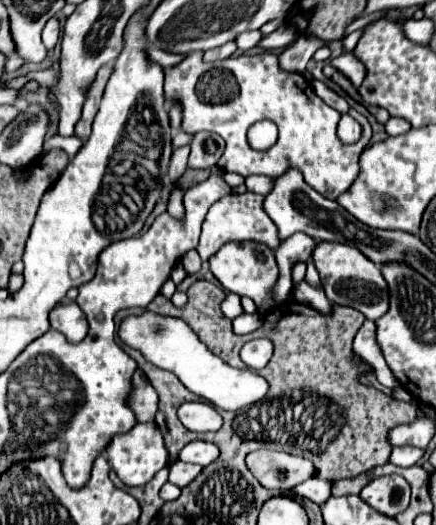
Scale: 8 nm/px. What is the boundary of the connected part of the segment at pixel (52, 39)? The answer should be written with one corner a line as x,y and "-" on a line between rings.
53,17
47,21
47,25
43,29
43,43
51,51
51,49
55,49
57,41
59,41
59,21

